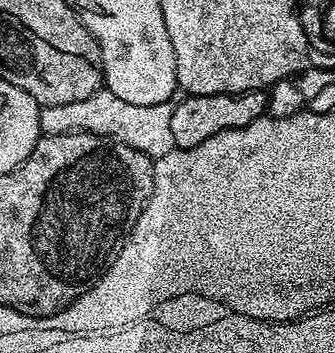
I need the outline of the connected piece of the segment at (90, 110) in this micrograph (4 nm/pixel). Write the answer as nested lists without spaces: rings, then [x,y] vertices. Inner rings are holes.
[[[105,90],[83,98],[81,102],[64,102],[64,106],[45,106],[40,111],[40,126],[43,136],[68,134],[69,132],[91,132],[106,136],[109,140],[124,142],[132,150],[140,150],[144,155],[157,158],[173,152],[174,146],[174,100],[160,102],[156,106],[132,106],[123,102],[116,94]]]

